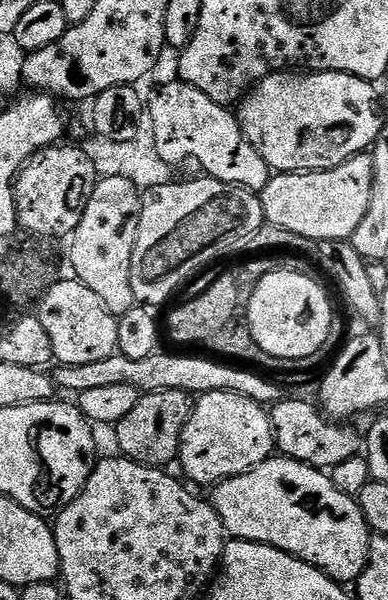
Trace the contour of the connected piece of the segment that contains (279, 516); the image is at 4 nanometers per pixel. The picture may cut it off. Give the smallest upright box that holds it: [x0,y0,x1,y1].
[212,454,370,582]

